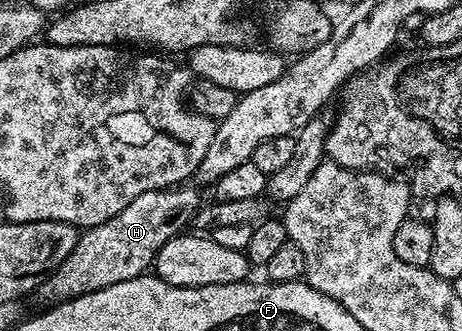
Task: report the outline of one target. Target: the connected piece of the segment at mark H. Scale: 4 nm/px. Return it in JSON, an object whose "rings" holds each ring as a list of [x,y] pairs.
{"rings":[[[173,186],[163,190],[155,188],[138,194],[126,210],[118,210],[114,218],[93,228],[83,229],[76,237],[74,250],[54,271],[49,272],[39,285],[38,296],[48,302],[63,302],[73,296],[90,294],[118,282],[126,282],[135,276],[143,276],[153,267],[157,250],[171,236],[181,235],[187,224],[193,223],[202,197],[192,186]]]}

